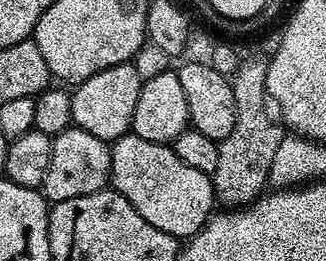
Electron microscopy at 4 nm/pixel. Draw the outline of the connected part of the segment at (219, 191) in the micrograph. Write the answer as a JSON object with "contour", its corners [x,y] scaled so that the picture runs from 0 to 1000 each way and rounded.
{"contour":[[[748,222],[709,303],[709,337],[727,464],[715,464],[715,510],[672,536],[666,648],[647,667],[647,693],[660,759],[687,797],[742,801],[822,728],[828,636],[874,521],[874,475],[856,406],[819,356],[819,249],[804,222]]]}

